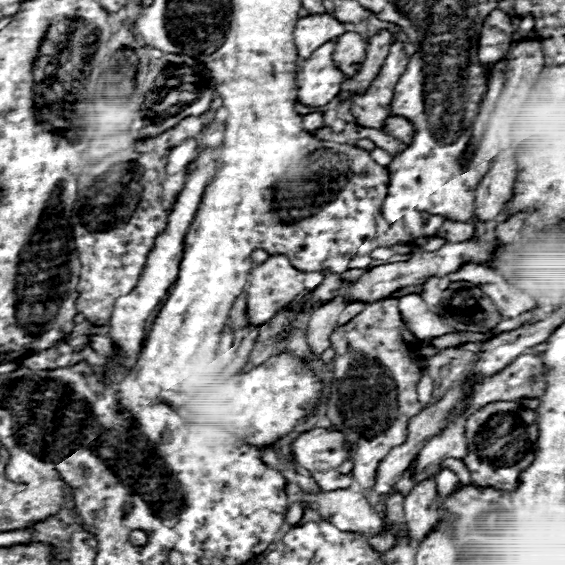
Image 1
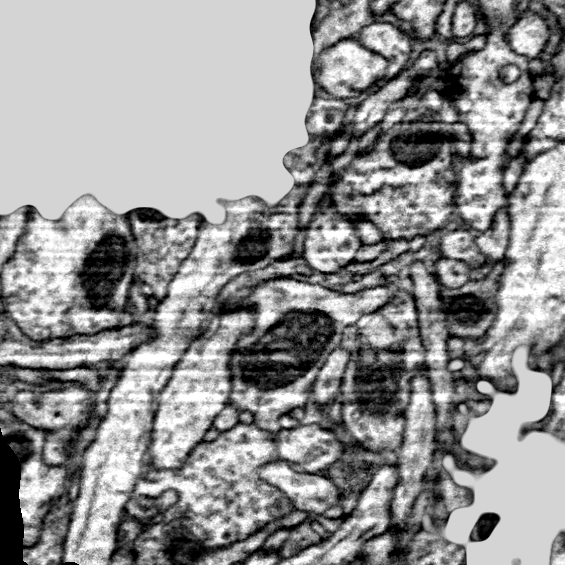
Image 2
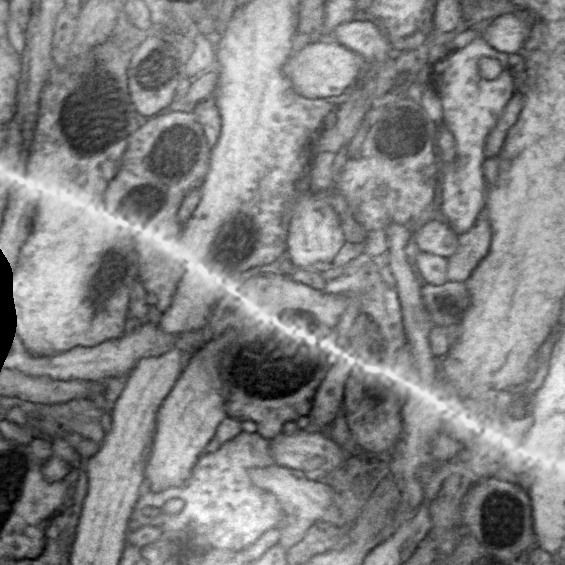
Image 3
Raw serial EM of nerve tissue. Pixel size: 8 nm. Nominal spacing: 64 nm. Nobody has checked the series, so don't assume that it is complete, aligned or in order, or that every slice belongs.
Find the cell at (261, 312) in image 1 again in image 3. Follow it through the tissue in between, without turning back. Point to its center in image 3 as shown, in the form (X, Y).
(316, 234)

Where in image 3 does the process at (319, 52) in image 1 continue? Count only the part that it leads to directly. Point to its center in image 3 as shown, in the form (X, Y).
(320, 71)

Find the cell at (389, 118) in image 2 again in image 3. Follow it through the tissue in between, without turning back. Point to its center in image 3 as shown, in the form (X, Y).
(355, 147)

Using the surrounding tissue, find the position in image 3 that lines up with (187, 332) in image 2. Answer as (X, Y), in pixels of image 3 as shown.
(190, 342)

